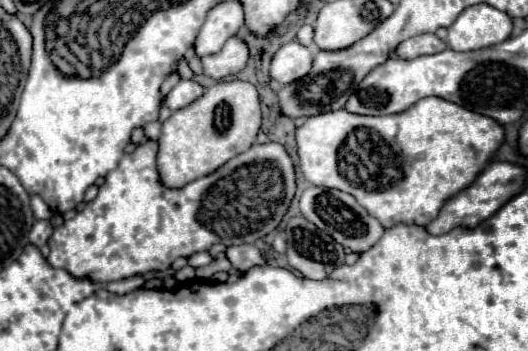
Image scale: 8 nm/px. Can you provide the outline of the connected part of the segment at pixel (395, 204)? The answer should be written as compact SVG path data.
M437 96L421 98L405 112L389 116L359 116L347 110L325 112L307 118L307 122L297 128L299 168L305 180L313 186L337 188L355 196L383 228L393 228L395 224L427 224L447 196L455 196L459 188L467 188L467 184L475 180L501 142L503 128L499 122Z

